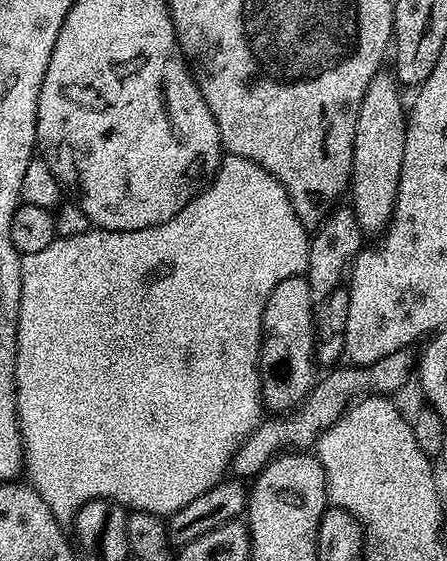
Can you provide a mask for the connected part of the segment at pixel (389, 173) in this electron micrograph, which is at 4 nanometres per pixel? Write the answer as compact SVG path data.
M382 69L367 85L367 93L363 97L363 105L359 105L359 121L355 121L355 145L353 146L353 173L351 176L351 206L359 221L362 232L384 232L393 217L393 207L397 203L399 177L403 169L403 145L405 144L405 124L407 122L406 104L401 104L402 92L399 90L396 74Z

